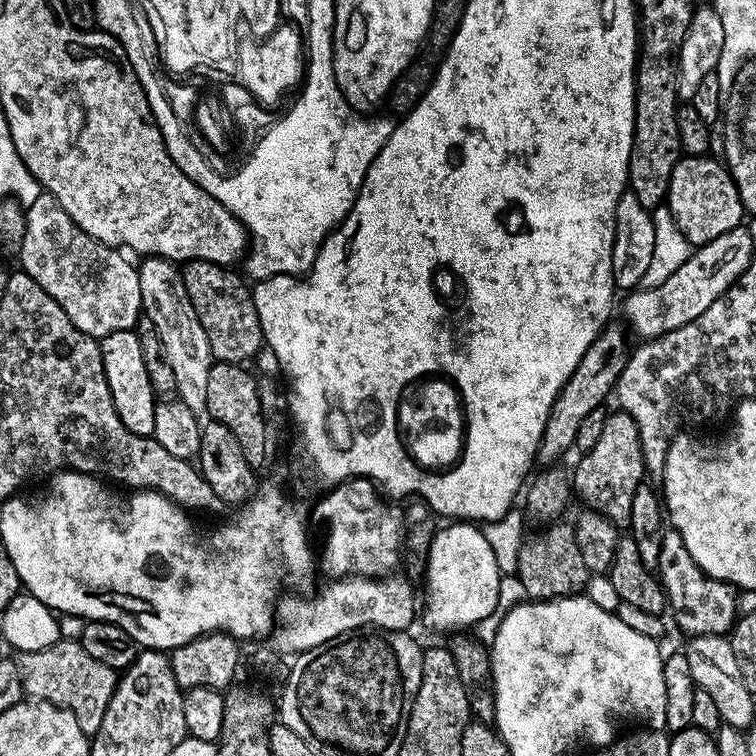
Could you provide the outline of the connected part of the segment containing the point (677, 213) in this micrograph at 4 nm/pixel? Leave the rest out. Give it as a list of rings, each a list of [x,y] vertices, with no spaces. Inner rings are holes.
[[[681,155],[680,161],[674,166],[674,174],[670,174],[670,186],[668,187],[668,199],[666,207],[672,212],[673,220],[678,230],[688,239],[692,246],[699,246],[706,242],[714,242],[721,234],[741,227],[745,219],[744,203],[738,194],[738,186],[732,179],[727,167],[715,155],[685,156]]]

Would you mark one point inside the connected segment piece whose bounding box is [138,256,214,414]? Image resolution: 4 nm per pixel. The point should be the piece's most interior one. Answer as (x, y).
(184, 344)

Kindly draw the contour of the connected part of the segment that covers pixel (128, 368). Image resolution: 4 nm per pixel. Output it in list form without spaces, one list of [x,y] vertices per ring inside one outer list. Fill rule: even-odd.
[[[135,331],[106,334],[100,341],[100,366],[114,402],[118,418],[139,436],[151,436],[154,430],[154,410],[158,399],[152,392],[150,378],[146,374],[146,365],[142,360],[142,346]]]

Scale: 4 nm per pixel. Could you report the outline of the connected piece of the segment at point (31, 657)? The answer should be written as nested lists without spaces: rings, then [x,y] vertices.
[[[59,639],[54,646],[36,652],[17,653],[15,663],[23,691],[31,698],[70,710],[89,738],[101,728],[106,706],[116,689],[117,671],[91,658],[77,640]]]

